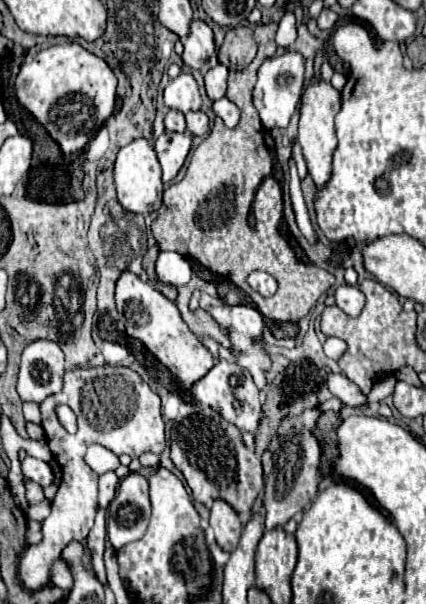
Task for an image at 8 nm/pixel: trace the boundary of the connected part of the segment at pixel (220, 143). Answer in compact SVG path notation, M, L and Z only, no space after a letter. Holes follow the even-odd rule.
M277 22L261 24L255 28L255 40L259 44L255 60L245 70L229 72L228 76L226 97L241 110L239 124L235 128L227 128L219 117L215 118L209 136L193 152L185 178L165 188L163 202L167 206L167 212L153 220L151 232L159 244L159 250L171 250L185 258L193 258L207 270L231 280L255 302L257 310L265 318L281 324L287 320L301 320L319 300L319 296L323 296L331 288L335 276L325 268L297 262L291 246L283 238L273 242L253 238L255 225L253 228L249 226L255 192L261 180L263 182L267 176L273 176L273 158L263 140L266 130L261 126L259 114L251 102L251 92L257 80L257 68L263 64L263 60L275 56L277 52L275 32ZM251 270L269 272L279 282L279 290L269 298L263 298L261 294L251 290L251 286L247 284L247 276Z

